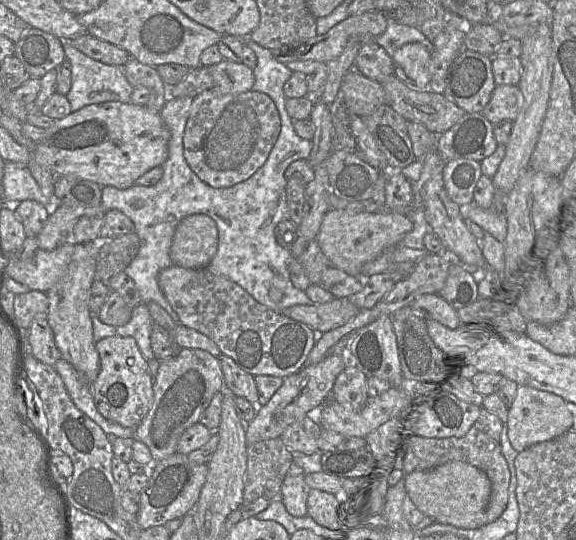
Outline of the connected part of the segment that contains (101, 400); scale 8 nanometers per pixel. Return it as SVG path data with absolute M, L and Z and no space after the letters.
M108 336L96 342L100 371L91 384L95 406L107 420L123 427L137 427L153 404L153 377L149 361L131 336Z

